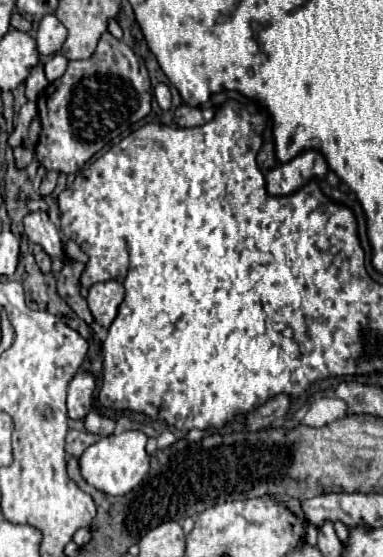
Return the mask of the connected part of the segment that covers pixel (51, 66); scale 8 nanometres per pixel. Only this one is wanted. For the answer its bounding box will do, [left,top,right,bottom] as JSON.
[45,54,67,82]

